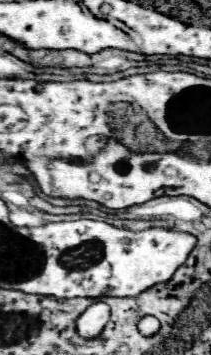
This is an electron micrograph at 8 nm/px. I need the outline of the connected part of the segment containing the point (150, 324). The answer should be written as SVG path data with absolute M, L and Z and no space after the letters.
M145 315L141 321L139 321L139 331L143 333L143 335L155 335L157 331L159 331L159 321L157 321L157 317L153 317L153 315Z

